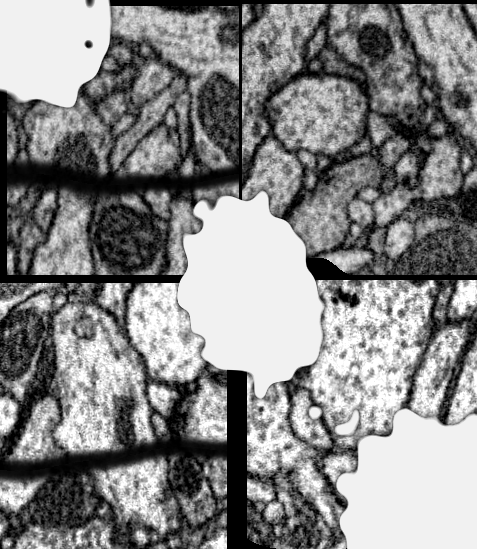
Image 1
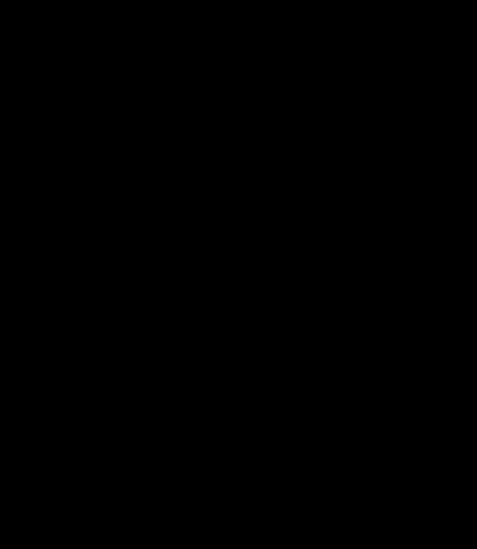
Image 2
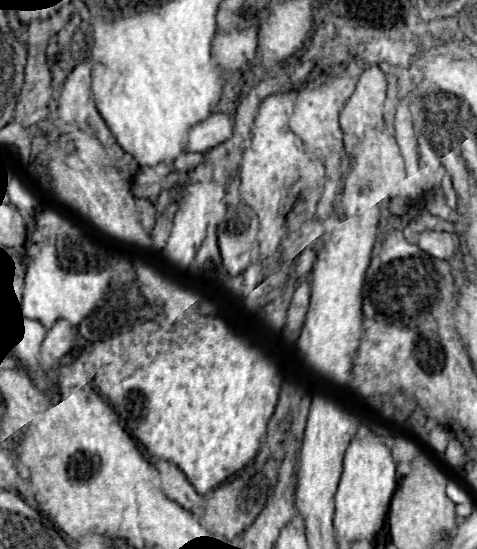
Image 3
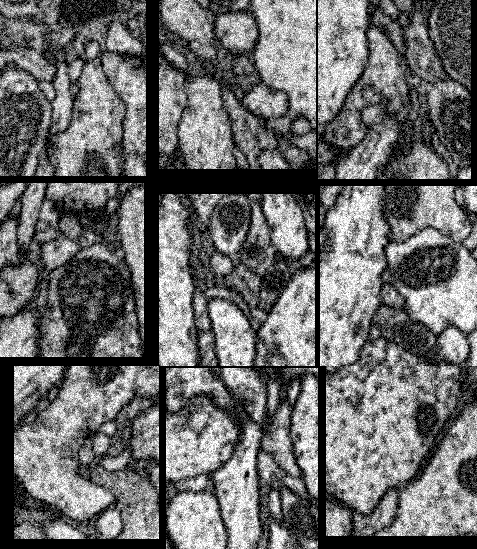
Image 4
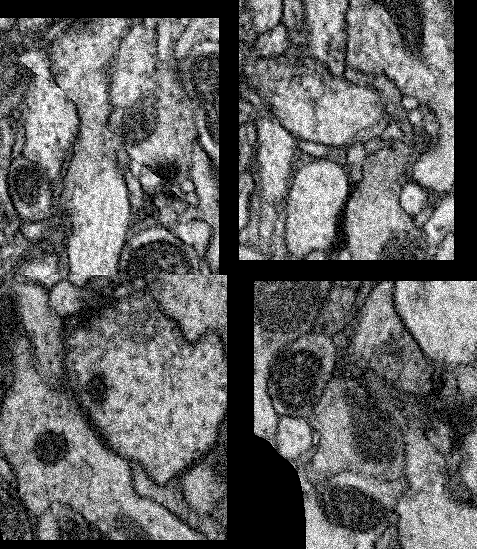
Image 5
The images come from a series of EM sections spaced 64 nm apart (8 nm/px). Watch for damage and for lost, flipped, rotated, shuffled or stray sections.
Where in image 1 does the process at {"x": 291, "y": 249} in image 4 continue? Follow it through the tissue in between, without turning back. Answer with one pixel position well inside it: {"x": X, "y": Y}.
{"x": 206, "y": 420}

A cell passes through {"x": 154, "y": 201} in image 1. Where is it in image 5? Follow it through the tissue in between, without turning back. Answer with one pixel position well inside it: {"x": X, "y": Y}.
{"x": 197, "y": 233}

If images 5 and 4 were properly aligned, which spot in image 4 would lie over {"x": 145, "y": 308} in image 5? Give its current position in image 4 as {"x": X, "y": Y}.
{"x": 370, "y": 356}

